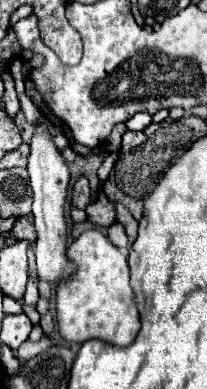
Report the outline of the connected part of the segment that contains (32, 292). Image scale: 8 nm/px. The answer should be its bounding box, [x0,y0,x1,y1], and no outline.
[22,277,38,305]

